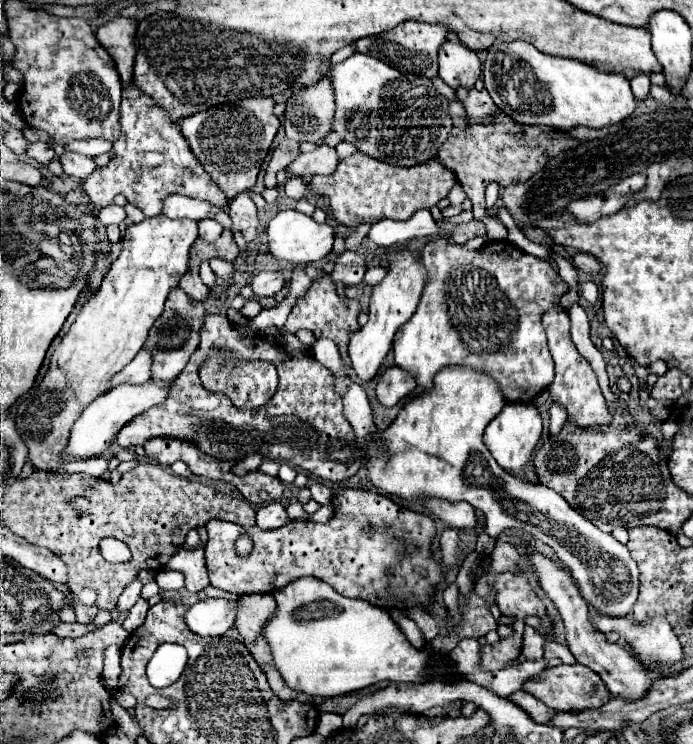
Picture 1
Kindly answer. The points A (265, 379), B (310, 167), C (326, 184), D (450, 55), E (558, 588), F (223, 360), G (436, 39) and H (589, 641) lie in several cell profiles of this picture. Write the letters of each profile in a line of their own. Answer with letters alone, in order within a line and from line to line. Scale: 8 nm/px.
A F
B
C
D
E H
G

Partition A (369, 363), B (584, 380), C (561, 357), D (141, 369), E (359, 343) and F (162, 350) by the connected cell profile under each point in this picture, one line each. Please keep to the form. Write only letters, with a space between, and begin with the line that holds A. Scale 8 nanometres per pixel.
A E
B C
D
F

